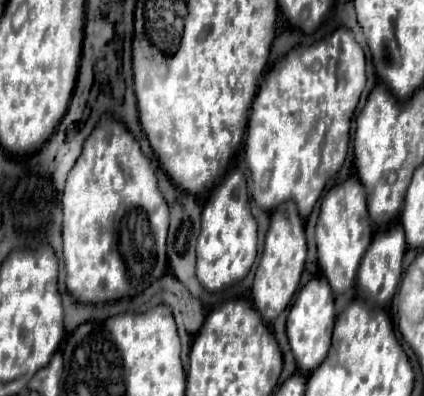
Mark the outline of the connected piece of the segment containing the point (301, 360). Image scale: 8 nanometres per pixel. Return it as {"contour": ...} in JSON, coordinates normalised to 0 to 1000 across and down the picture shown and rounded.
{"contour":[[[738,697],[705,732],[705,742],[682,783],[682,798],[677,798],[682,869],[696,894],[696,914],[700,914],[705,934],[715,934],[719,944],[729,934],[743,934],[767,909],[767,894],[776,889],[785,813],[790,813],[790,773],[785,773],[781,722],[776,722],[776,712],[767,712],[767,697]]]}

